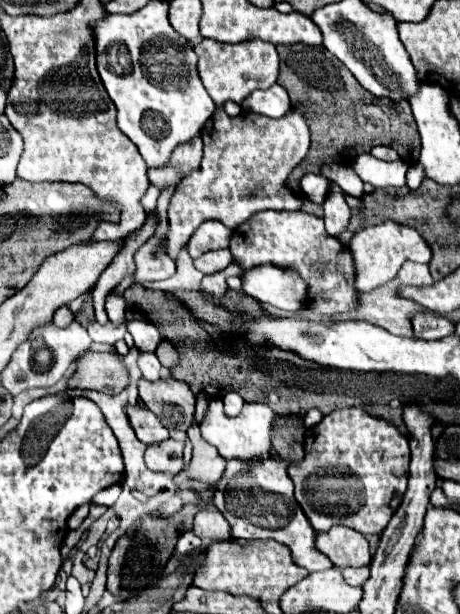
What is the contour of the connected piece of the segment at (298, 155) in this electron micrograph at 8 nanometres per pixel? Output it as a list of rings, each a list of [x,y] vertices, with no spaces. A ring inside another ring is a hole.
[[[292,106],[282,118],[268,118],[254,112],[230,118],[224,108],[216,108],[214,116],[202,128],[202,140],[204,158],[200,168],[178,184],[168,206],[164,250],[172,260],[176,260],[180,248],[188,244],[196,228],[206,220],[218,220],[234,230],[256,212],[300,210],[302,206],[302,200],[288,190],[286,178],[302,162],[310,146],[304,106]]]

